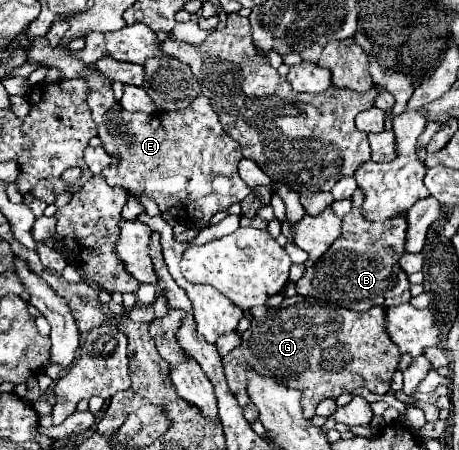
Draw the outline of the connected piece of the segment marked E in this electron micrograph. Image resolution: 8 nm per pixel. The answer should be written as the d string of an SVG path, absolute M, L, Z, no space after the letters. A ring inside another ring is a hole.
M46 37L30 41L30 63L32 61L56 67L62 79L86 79L90 89L86 101L98 125L102 147L120 159L118 165L110 165L100 173L106 183L124 187L132 193L150 195L162 213L168 211L176 215L180 223L186 223L188 219L190 223L210 221L218 211L226 211L250 193L250 187L238 177L236 163L242 159L240 147L222 129L218 115L204 95L194 99L186 109L162 113L160 119L158 115L130 113L122 109L114 99L112 81L104 79L100 71L92 69L84 61L78 61L68 47L50 49Z

